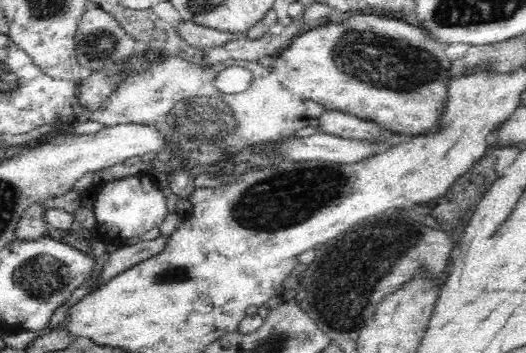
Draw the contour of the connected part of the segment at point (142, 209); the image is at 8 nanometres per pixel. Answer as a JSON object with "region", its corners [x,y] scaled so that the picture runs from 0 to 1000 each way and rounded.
{"region":[[[278,487],[190,518],[177,572],[184,649],[181,674],[200,691],[234,688],[243,674],[266,671],[287,646],[302,646],[321,606],[316,572],[314,550]]]}

